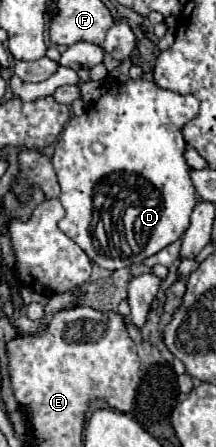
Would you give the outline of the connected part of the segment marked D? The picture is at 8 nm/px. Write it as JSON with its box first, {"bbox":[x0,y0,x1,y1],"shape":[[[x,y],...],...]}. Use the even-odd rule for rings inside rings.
{"bbox":[52,79,198,271],"shape":[[[136,79],[124,85],[108,87],[96,105],[66,123],[52,155],[54,171],[62,187],[60,203],[66,211],[58,227],[100,267],[116,271],[128,267],[130,263],[142,263],[146,257],[152,257],[166,245],[180,239],[188,229],[190,213],[198,199],[192,179],[188,179],[190,167],[184,159],[186,141],[180,127],[184,127],[196,111],[196,97],[176,95],[156,87],[154,81]],[[94,141],[104,143],[104,153],[96,155],[90,149],[90,143]]]}

